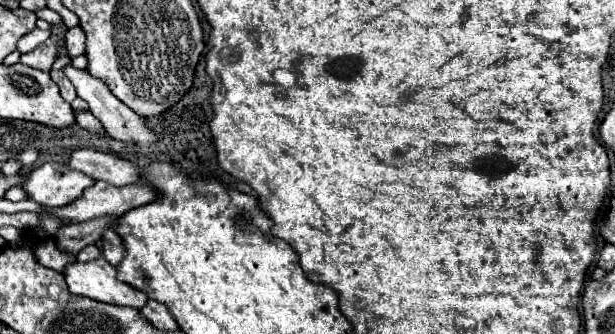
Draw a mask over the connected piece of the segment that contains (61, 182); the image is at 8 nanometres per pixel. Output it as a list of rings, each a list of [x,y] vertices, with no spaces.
[[[49,162],[31,170],[25,176],[21,188],[29,200],[51,208],[69,204],[71,200],[79,198],[91,184],[93,180],[89,180],[85,174],[73,172],[57,162]]]

